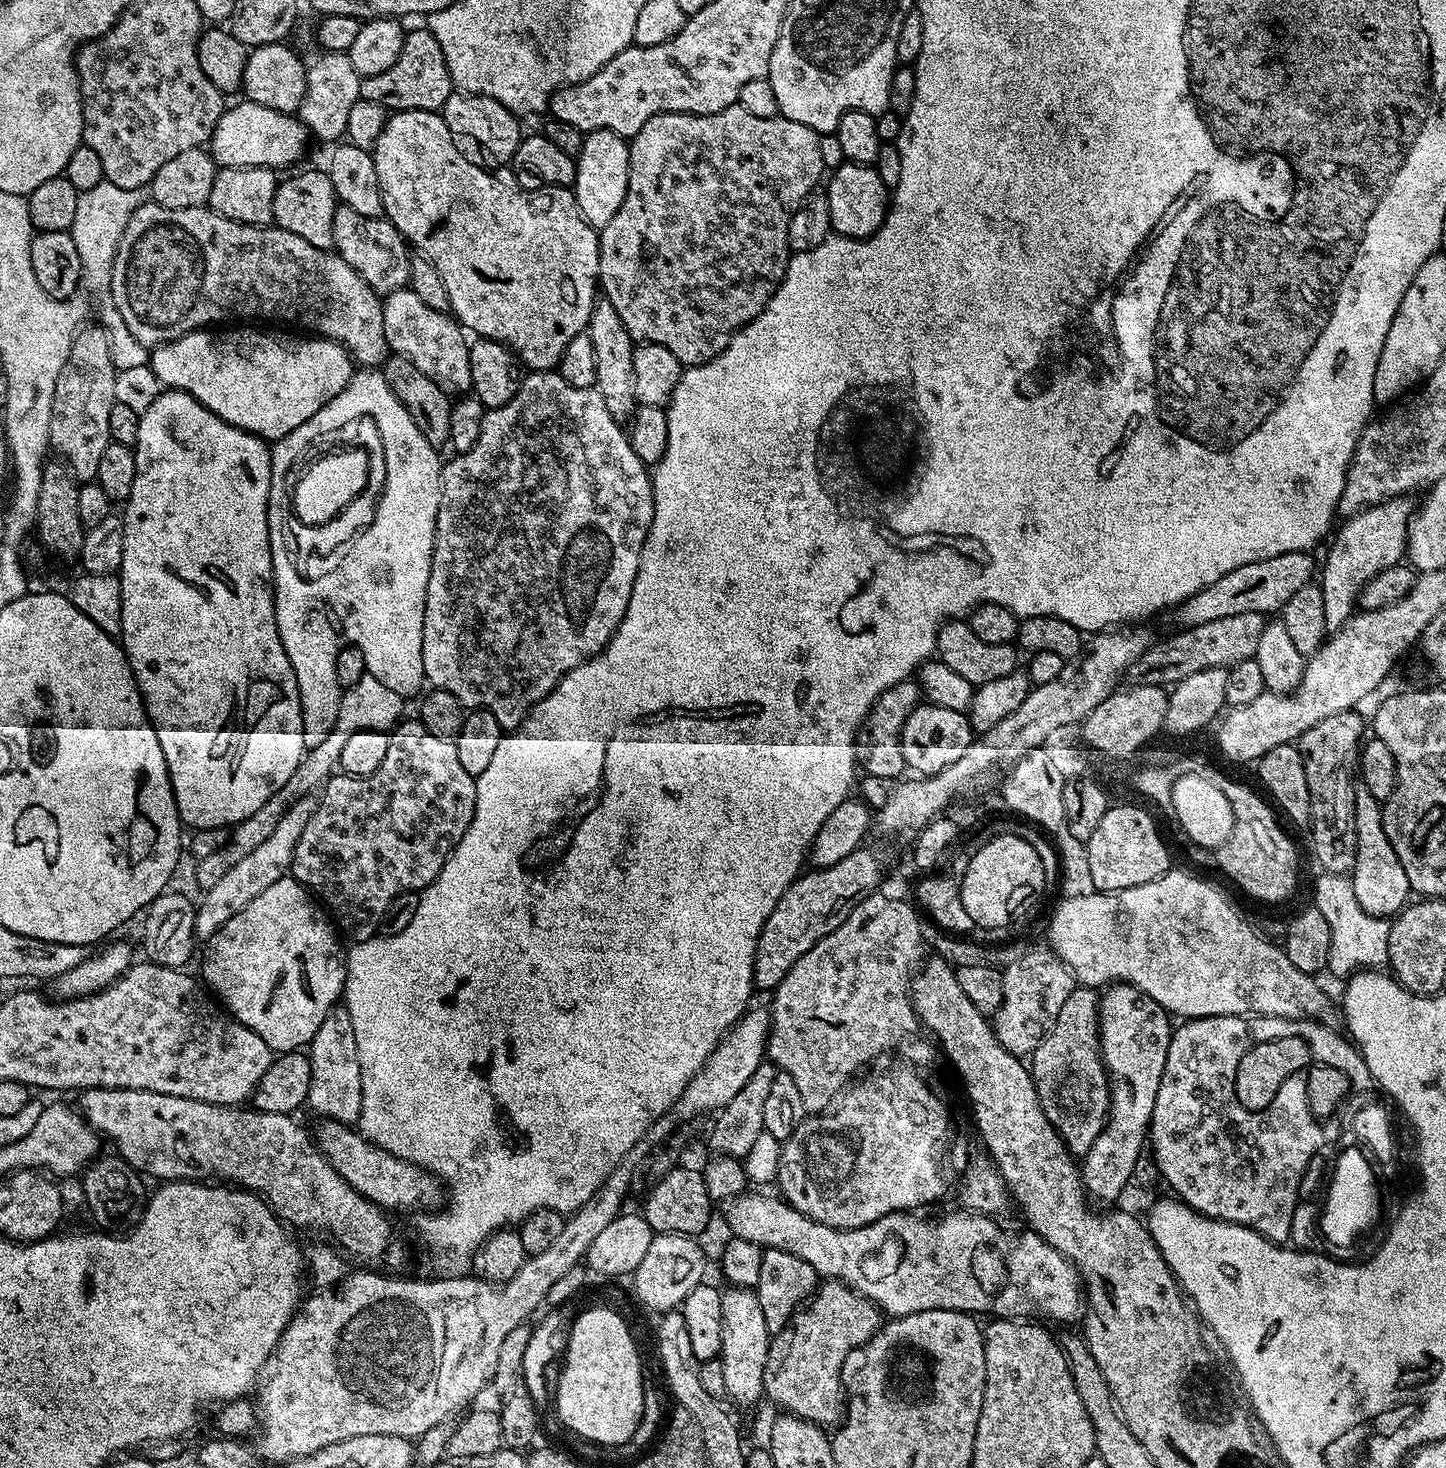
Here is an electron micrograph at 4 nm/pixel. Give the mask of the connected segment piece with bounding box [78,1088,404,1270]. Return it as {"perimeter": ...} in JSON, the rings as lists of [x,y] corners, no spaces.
{"perimeter":[[[86,1088],[79,1093],[80,1104],[78,1103],[78,1111],[81,1116],[87,1120],[88,1125],[99,1132],[105,1141],[108,1140],[113,1144],[115,1151],[124,1159],[131,1168],[135,1168],[137,1172],[147,1173],[149,1177],[157,1176],[160,1182],[227,1182],[229,1185],[245,1189],[256,1193],[260,1199],[268,1203],[268,1207],[280,1217],[285,1225],[296,1228],[313,1228],[316,1232],[321,1232],[324,1236],[329,1236],[331,1243],[349,1261],[357,1260],[360,1266],[380,1266],[376,1264],[385,1264],[385,1269],[396,1270],[392,1268],[400,1268],[404,1264],[404,1248],[396,1241],[396,1232],[392,1229],[392,1220],[387,1211],[379,1208],[374,1202],[370,1202],[362,1194],[358,1194],[358,1190],[354,1190],[343,1178],[338,1174],[338,1170],[334,1170],[334,1166],[330,1166],[328,1157],[320,1151],[320,1145],[316,1143],[313,1133],[307,1132],[302,1125],[296,1121],[297,1117],[292,1114],[270,1114],[269,1112],[257,1112],[251,1106],[233,1106],[230,1104],[211,1104],[210,1102],[198,1102],[194,1098],[178,1098],[170,1094],[158,1094],[150,1090],[130,1090],[129,1088]]]}

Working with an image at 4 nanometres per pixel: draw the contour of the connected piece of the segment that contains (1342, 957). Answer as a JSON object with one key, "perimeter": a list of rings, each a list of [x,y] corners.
{"perimeter":[[[1321,871],[1319,875],[1316,880],[1314,906],[1330,926],[1330,958],[1327,971],[1341,978],[1347,978],[1361,970],[1383,969],[1388,962],[1391,923],[1379,916],[1366,914],[1366,910],[1358,906],[1354,886],[1347,875],[1339,876],[1325,871]]]}

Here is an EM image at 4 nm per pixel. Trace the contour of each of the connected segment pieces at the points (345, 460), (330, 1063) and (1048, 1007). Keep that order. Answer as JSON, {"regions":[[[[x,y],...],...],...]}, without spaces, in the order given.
{"regions":[[[[346,448],[330,454],[303,471],[292,490],[292,507],[299,521],[306,525],[323,525],[353,503],[366,488],[369,460],[365,449]]],[[[337,1006],[326,1014],[318,1034],[307,1045],[306,1054],[312,1066],[310,1094],[307,1107],[313,1108],[324,1120],[355,1125],[362,1110],[362,1066],[358,1062],[358,1042],[354,1039],[354,1022],[350,1022],[347,1008]]],[[[1029,950],[1024,957],[1003,969],[1002,1002],[990,1023],[998,1042],[1010,1054],[1031,1057],[1033,1050],[1044,1041],[1045,1034],[1054,1026],[1066,998],[1070,998],[1074,977],[1055,952]]]]}

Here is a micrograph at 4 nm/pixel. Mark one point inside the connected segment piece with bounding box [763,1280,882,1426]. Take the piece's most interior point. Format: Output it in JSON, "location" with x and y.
{"location":[802,1375]}

